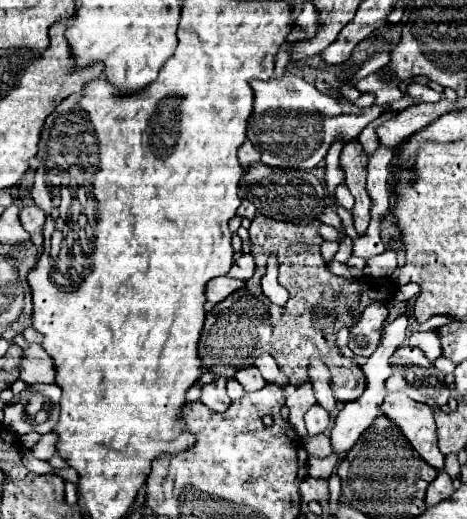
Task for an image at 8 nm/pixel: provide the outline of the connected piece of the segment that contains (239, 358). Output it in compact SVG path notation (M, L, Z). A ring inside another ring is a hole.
M257 215L251 221L249 243L257 267L253 277L245 281L241 291L239 289L233 291L227 299L217 303L207 313L199 339L199 359L203 363L203 373L213 373L215 377L223 375L229 379L235 377L233 373L237 373L239 369L253 365L261 353L269 353L275 357L277 365L285 371L289 383L299 387L301 383L307 381L309 365L305 365L305 357L329 355L323 357L323 361L331 371L331 389L335 397L345 403L361 395L361 389L365 387L365 377L361 377L359 365L353 363L351 359L345 359L335 345L337 331L343 327L339 323L343 317L343 309L347 309L345 301L349 299L349 295L355 295L357 281L347 281L331 273L325 261L321 259L319 247L307 247L307 245L319 245L323 241L317 233L319 225L321 223L293 225L263 215ZM269 253L279 255L281 271L283 271L283 275L279 275L279 283L287 287L291 293L287 305L281 309L283 319L279 319L279 315L273 311L273 303L261 293L259 281Z

